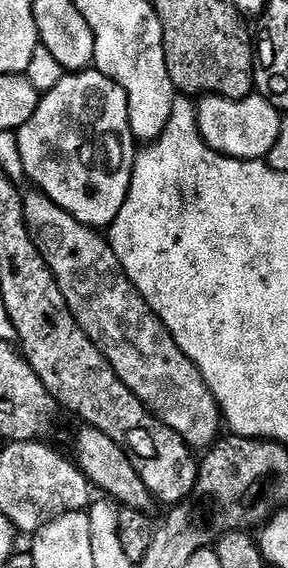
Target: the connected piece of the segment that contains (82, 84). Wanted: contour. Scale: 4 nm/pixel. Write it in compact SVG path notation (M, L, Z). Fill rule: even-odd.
M83 70L66 74L54 89L45 93L39 99L36 114L32 114L32 118L28 118L28 122L24 122L24 126L17 129L16 135L18 154L22 161L22 172L34 183L31 185L37 191L44 193L52 202L56 202L56 206L60 206L68 214L72 214L72 218L76 218L81 224L86 224L95 230L109 229L111 222L116 218L116 214L120 214L120 206L124 206L124 198L128 194L128 186L130 185L130 172L134 168L134 157L136 155L136 141L130 133L128 100L122 87L108 79L103 72L97 70Z

